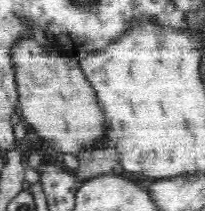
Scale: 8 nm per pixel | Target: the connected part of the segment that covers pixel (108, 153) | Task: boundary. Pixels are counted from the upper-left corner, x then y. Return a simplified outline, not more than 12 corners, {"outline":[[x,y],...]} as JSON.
{"outline":[[108,147],[76,155],[76,189],[89,179],[122,176],[118,153]]}

